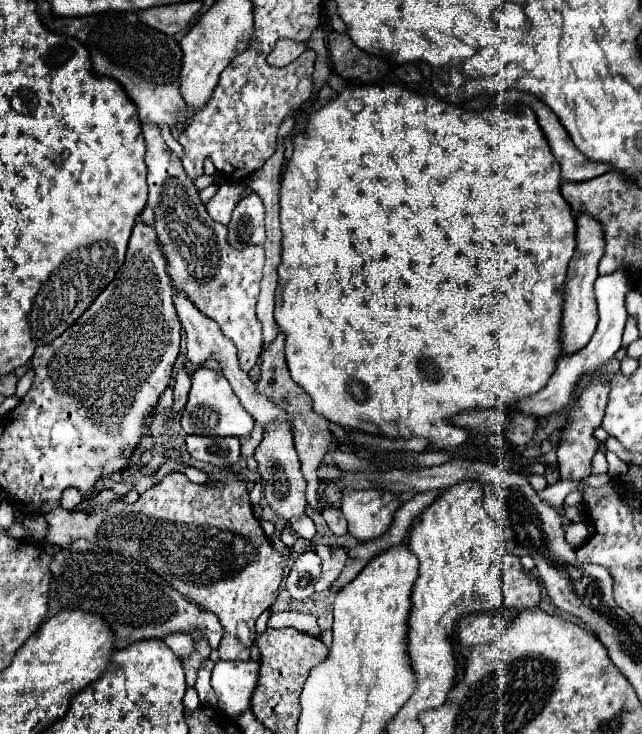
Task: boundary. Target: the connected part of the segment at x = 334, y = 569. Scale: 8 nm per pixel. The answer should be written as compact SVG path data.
M317 546L315 552L323 562L323 574L317 584L317 588L323 590L323 588L329 588L337 580L337 576L343 572L347 552L341 548L329 548L329 546Z

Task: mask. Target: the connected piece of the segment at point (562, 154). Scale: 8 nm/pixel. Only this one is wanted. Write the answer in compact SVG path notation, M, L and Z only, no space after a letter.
M525 94L525 96L521 96L521 104L531 106L533 112L537 114L537 122L539 122L541 130L545 132L557 162L561 164L561 178L563 180L583 182L583 180L591 180L591 178L601 176L611 170L609 164L599 164L599 162L587 160L587 156L575 148L573 140L569 140L569 134L565 132L565 128L557 120L557 116L539 98Z

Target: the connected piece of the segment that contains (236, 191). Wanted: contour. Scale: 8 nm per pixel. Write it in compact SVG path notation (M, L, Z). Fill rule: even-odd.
M231 180L219 186L217 194L207 202L207 212L213 220L221 222L221 224L229 224L233 208L241 202L241 196L245 192L245 184Z

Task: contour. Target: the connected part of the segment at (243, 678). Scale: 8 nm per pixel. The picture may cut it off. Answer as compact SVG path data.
M217 662L211 676L211 686L219 700L219 710L231 718L239 718L241 712L249 710L251 694L259 676L259 664L247 662Z

